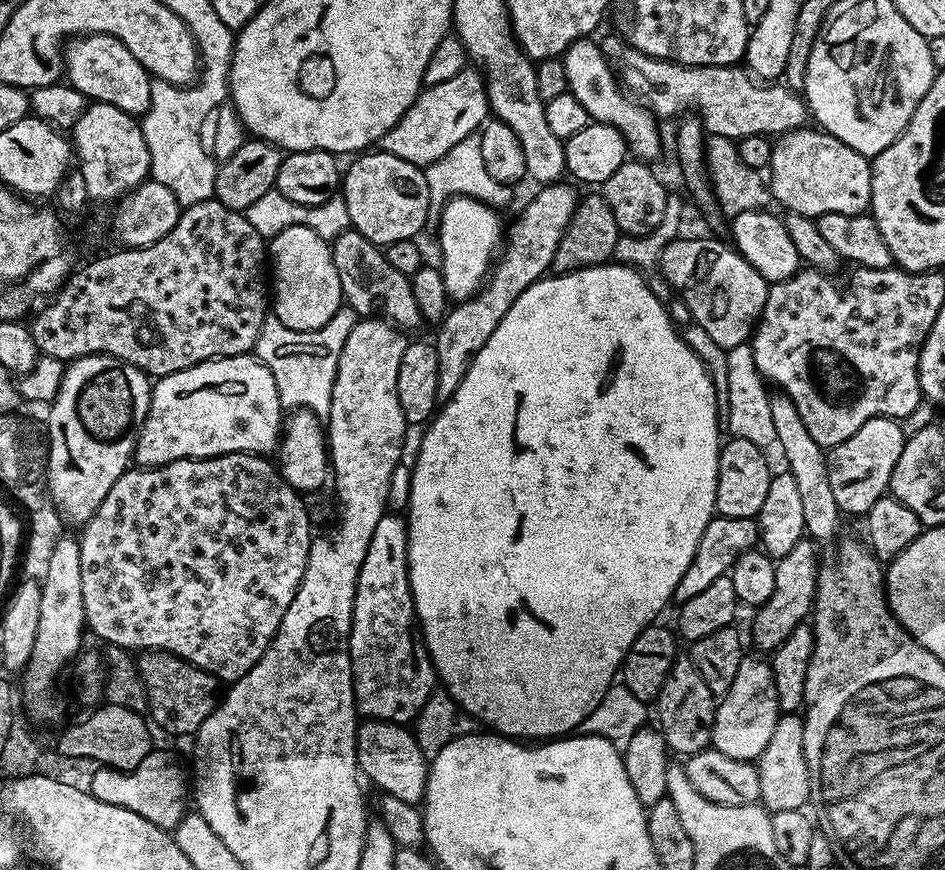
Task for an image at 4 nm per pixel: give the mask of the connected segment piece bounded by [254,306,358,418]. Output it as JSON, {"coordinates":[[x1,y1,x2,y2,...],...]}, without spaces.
{"coordinates":[[342,306,336,311,334,318,330,318,330,322,317,332,299,332,290,330,274,314,264,317,264,325,256,339,254,355,265,364,270,374,274,374,281,409,309,408,314,415,327,417,338,370,338,358,342,354,342,346,346,346,346,338,350,338,350,330,354,330,357,319,353,308]]}

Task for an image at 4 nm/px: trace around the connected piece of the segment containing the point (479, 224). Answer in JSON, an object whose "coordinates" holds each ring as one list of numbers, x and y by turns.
{"coordinates":[[456,196,444,205,440,216,440,261,448,299,461,302,480,291,502,244,501,213,476,199]]}

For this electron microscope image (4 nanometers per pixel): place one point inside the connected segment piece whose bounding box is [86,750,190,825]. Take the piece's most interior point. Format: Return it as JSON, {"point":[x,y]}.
{"point":[157,778]}

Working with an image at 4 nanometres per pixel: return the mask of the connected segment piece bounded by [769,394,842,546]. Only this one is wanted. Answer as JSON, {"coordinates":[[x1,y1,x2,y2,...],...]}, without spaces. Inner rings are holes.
{"coordinates":[[783,394,773,395,769,404,774,420,775,443,784,451,784,460,788,463,785,464,787,471,792,473,802,497,802,515,806,518,805,533,817,545,823,546,828,543,831,545,837,539,836,531,840,528,842,513,838,502,834,502,834,494,830,490,825,449,821,448,818,442,814,442,814,438,810,438,810,430,806,430,806,425,790,397]]}

